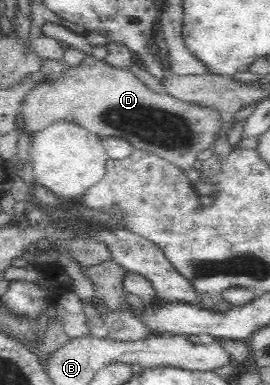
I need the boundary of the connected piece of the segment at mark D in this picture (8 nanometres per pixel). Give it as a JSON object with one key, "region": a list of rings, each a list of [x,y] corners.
{"region":[[[92,55],[84,59],[79,65],[66,66],[67,74],[61,80],[57,80],[57,84],[45,82],[27,94],[19,115],[19,122],[23,130],[32,134],[43,131],[58,121],[78,123],[102,138],[117,136],[128,140],[133,149],[149,151],[163,157],[163,160],[167,160],[184,171],[191,168],[199,154],[212,148],[221,136],[224,122],[228,119],[225,114],[221,114],[221,111],[150,90],[131,72],[107,65],[104,60],[97,60]]]}

